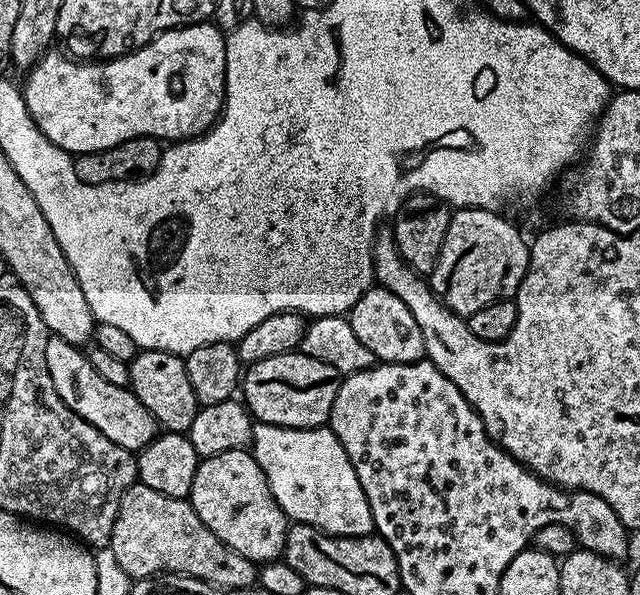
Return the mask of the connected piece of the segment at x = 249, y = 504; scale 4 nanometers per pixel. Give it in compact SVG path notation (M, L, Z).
M251 450L227 451L201 458L194 473L190 502L200 520L242 557L263 565L283 556L290 520L278 505L262 473L260 460L253 457Z

